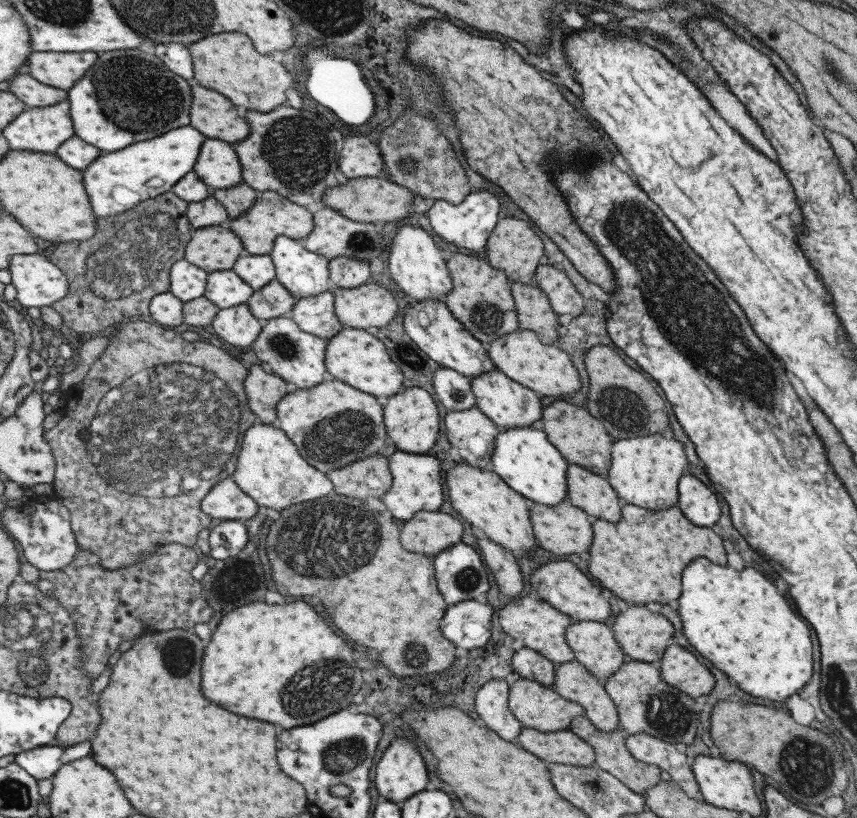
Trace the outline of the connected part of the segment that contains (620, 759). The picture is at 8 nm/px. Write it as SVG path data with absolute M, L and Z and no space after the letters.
M583 714L573 718L567 730L572 734L575 734L581 740L584 740L594 750L594 766L612 774L617 778L617 780L621 781L626 787L629 787L629 790L632 790L634 793L642 795L645 790L651 788L651 786L660 781L660 768L657 768L657 766L653 764L646 764L643 761L639 761L629 754L629 751L624 745L625 739L629 735L620 727L609 733L599 731L598 728L595 728Z

